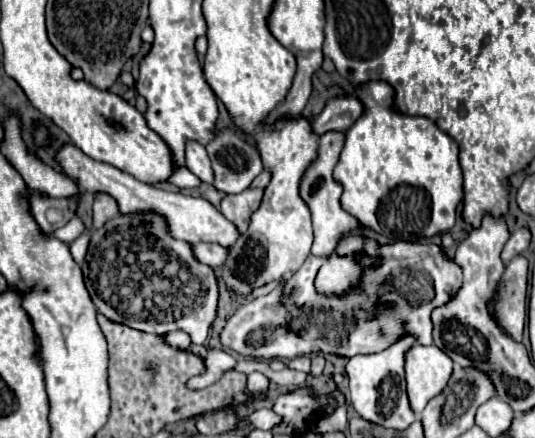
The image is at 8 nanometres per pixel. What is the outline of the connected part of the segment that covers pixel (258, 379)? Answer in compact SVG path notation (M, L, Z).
M252 372L248 374L248 384L246 384L248 392L258 392L258 390L268 390L268 378L260 372Z

